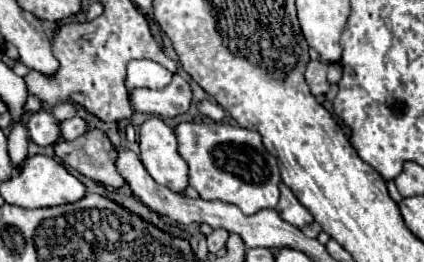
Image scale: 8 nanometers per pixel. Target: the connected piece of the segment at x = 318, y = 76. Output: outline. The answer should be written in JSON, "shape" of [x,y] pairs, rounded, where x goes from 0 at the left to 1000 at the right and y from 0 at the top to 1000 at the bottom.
{"shape":[[[757,229],[729,237],[724,275],[719,275],[719,305],[724,305],[738,366],[767,359],[776,344],[776,321],[771,321],[771,252]]]}

